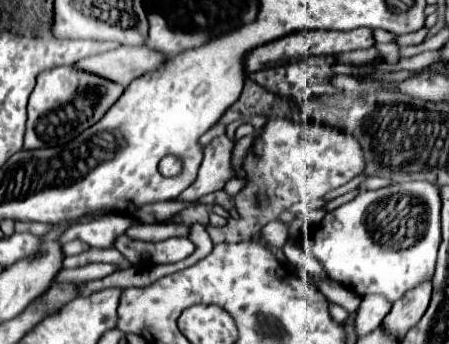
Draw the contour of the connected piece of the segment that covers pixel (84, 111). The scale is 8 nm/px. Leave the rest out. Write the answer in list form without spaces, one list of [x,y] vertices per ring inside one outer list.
[[[56,66],[40,72],[28,100],[28,124],[24,148],[46,148],[72,140],[76,134],[96,124],[122,92],[124,88],[120,84],[84,72],[76,66]]]

